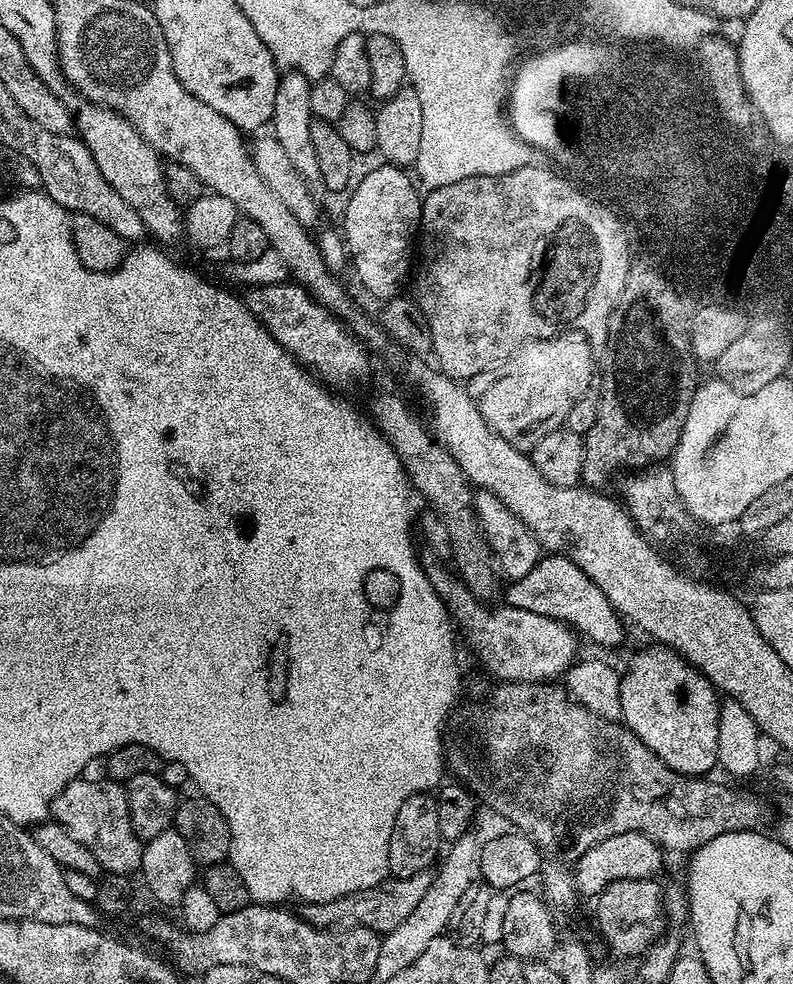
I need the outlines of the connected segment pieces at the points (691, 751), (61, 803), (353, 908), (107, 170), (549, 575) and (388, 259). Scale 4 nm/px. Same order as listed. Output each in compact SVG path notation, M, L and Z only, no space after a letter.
M652 646L656 648L644 648L632 660L632 665L625 671L620 678L620 716L622 723L625 724L631 732L639 738L658 757L666 766L670 766L676 772L681 772L683 776L703 777L713 767L718 764L718 718L720 717L721 697L718 695L718 689L708 681L703 673L699 672L693 664L689 664L680 653L667 646Z
M111 778L102 782L74 779L52 800L50 816L63 826L70 838L82 842L82 846L94 854L105 873L131 877L132 872L140 872L144 844L132 829L128 793L123 783Z
M426 871L410 874L410 878L389 878L370 890L357 892L355 896L343 896L317 904L301 903L298 915L320 929L346 929L360 925L379 934L387 934L395 930L418 907L418 901L426 895L426 890L430 890L432 877L433 873Z
M80 102L80 105L75 105L74 108L74 128L80 141L90 150L98 170L102 170L102 178L106 178L106 182L110 182L110 186L114 186L114 190L118 190L118 195L134 209L134 214L142 218L144 231L149 237L153 236L154 239L161 240L156 242L164 245L172 244L179 236L185 235L181 205L175 204L166 190L164 164L160 153L155 152L148 145L146 138L142 138L142 134L138 134L138 130L134 130L134 126L126 122L126 118L122 118L114 110L103 108L101 104Z
M560 553L543 555L533 570L513 581L509 588L509 605L556 619L606 648L614 648L624 640L625 625L612 603L568 556Z
M387 162L381 165L381 168L355 181L351 189L352 197L344 208L342 229L350 268L356 271L361 286L377 302L391 300L401 291L400 283L408 272L408 255L414 252L414 237L420 226L422 203L421 193L416 193L417 185L413 177L408 177L403 167Z

